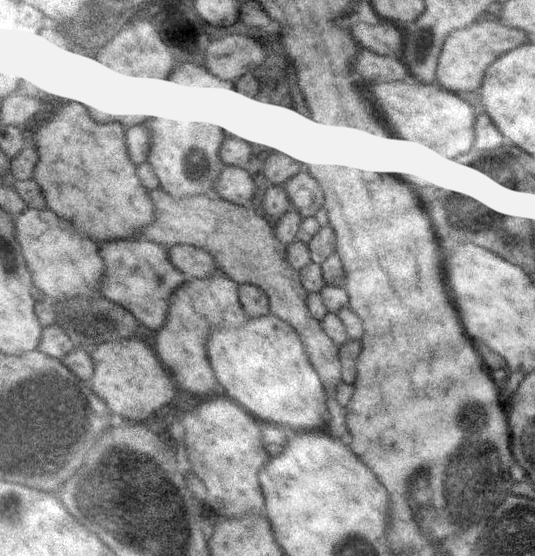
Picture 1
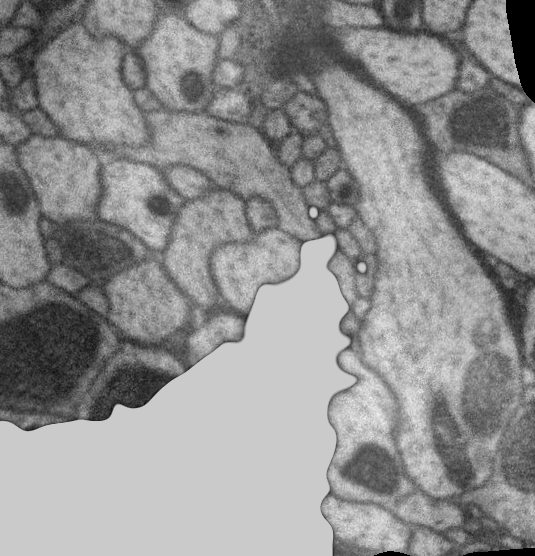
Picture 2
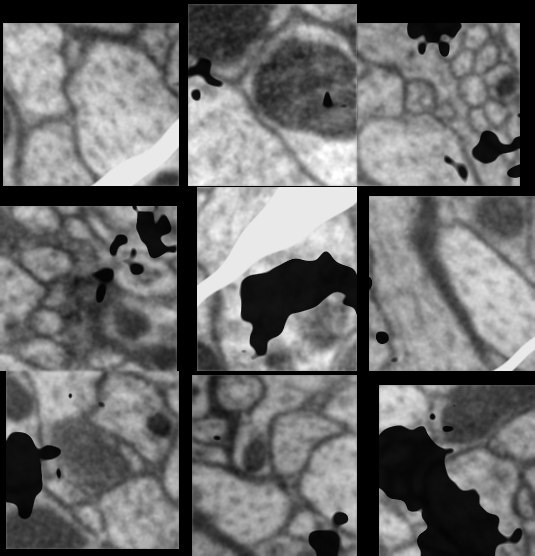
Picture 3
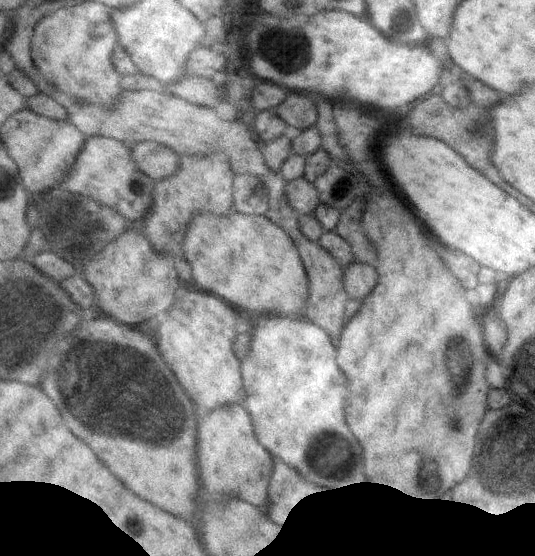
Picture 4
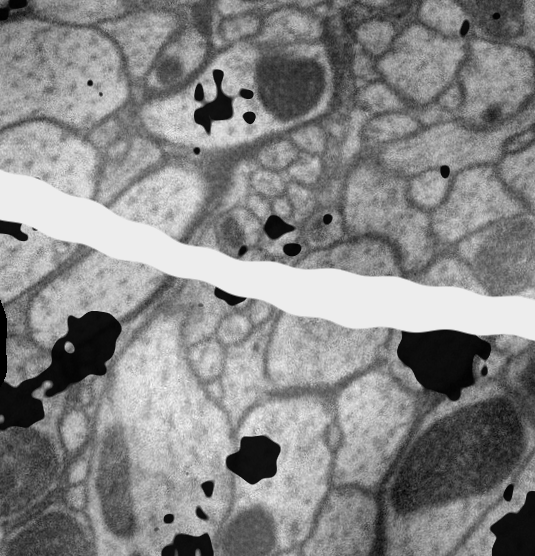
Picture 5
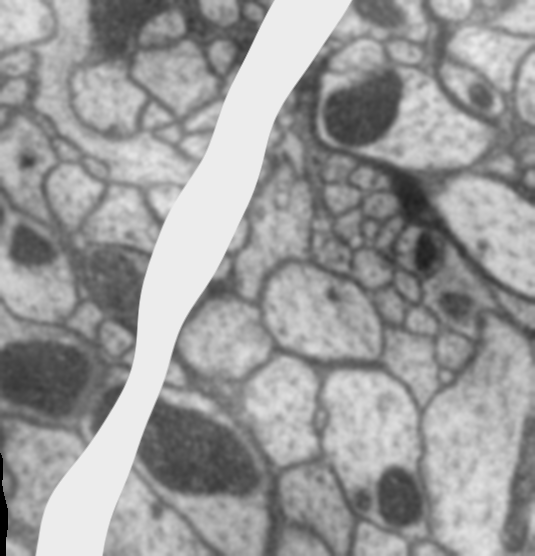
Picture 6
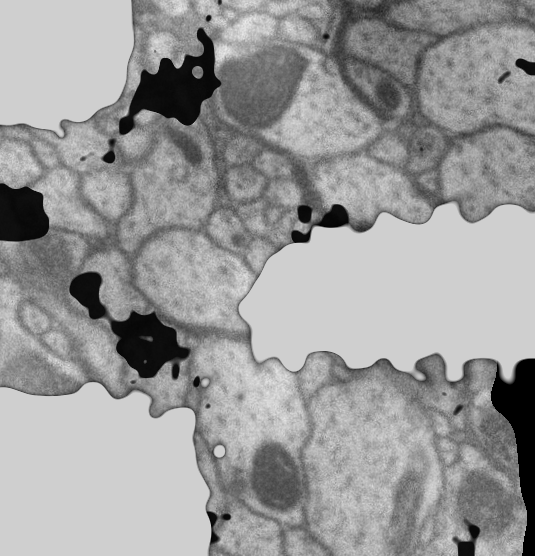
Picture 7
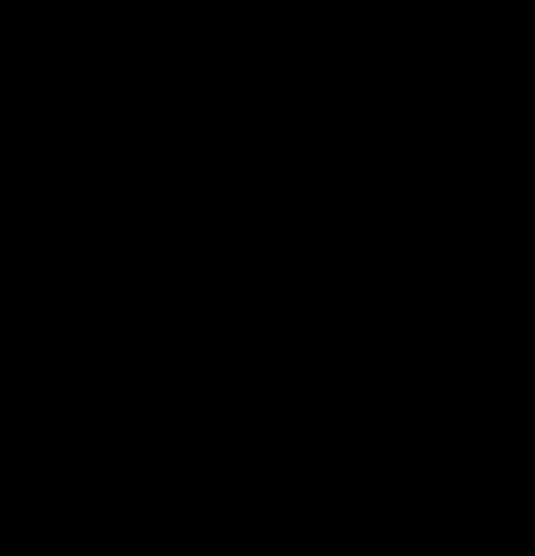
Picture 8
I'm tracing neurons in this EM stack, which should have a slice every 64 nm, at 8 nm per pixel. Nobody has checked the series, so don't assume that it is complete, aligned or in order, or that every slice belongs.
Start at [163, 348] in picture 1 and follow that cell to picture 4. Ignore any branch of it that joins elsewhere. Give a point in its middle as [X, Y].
[203, 184]

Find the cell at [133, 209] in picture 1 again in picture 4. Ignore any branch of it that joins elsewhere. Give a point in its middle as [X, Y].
[72, 48]

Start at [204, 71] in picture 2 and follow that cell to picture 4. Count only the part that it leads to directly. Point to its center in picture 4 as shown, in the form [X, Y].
[158, 33]

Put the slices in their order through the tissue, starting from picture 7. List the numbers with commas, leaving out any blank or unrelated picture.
7, 6, 5, 4, 3, 2, 1

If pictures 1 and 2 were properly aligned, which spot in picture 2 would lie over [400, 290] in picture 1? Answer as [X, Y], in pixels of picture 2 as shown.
[408, 205]

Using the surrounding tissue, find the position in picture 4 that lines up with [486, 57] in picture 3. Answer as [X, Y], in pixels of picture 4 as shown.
[317, 162]

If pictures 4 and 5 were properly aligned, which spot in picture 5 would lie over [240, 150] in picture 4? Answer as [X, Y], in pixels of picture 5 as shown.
[334, 190]

